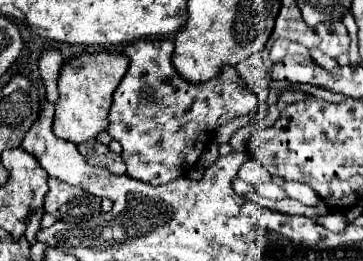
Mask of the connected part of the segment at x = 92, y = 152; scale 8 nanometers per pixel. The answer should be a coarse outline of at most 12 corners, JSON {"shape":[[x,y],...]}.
{"shape":[[96,139],[78,145],[90,165],[124,175],[122,157]]}

